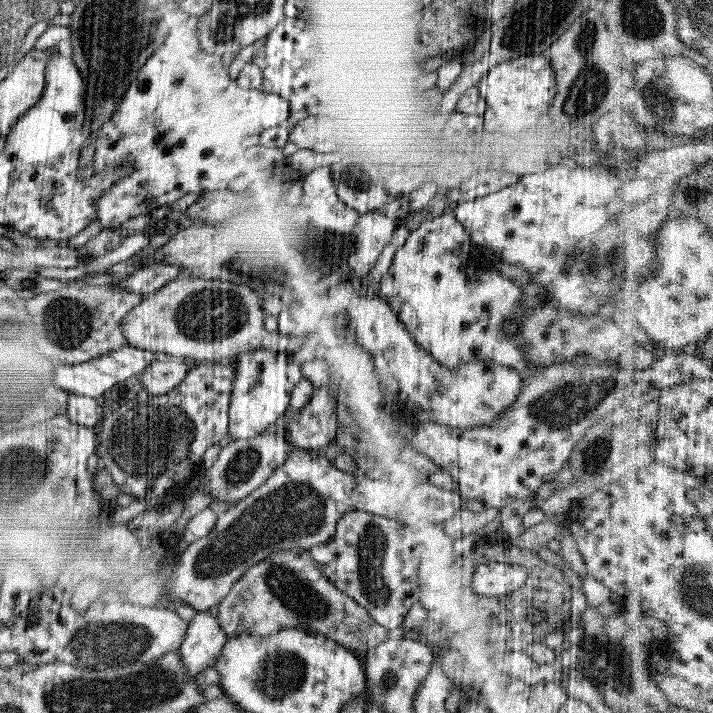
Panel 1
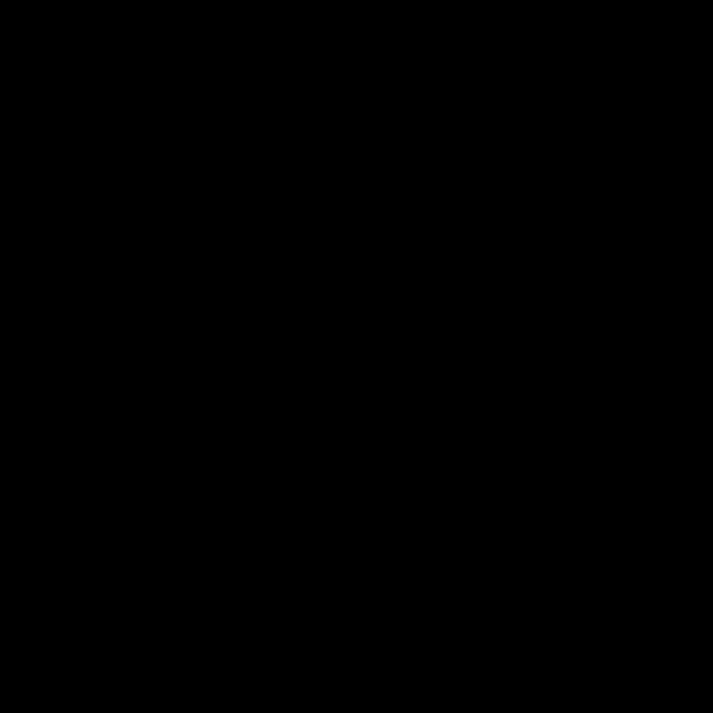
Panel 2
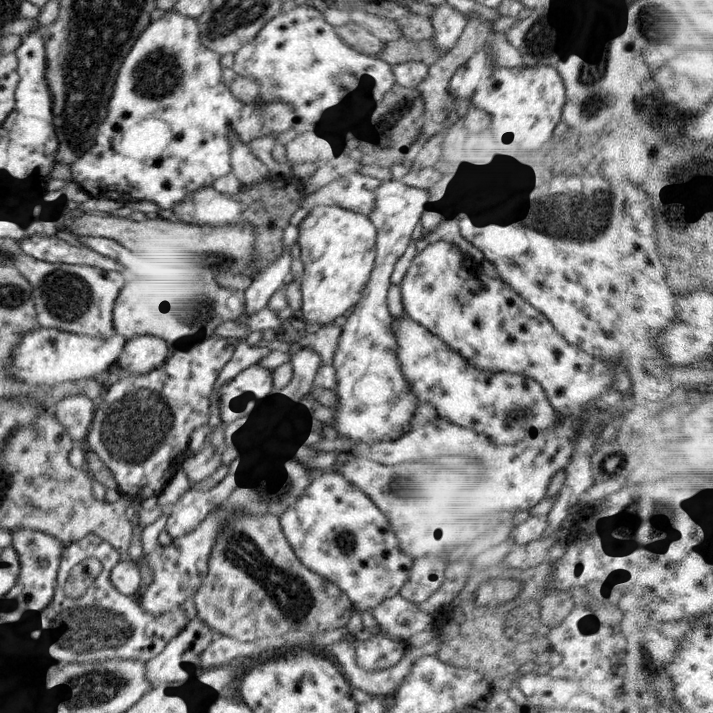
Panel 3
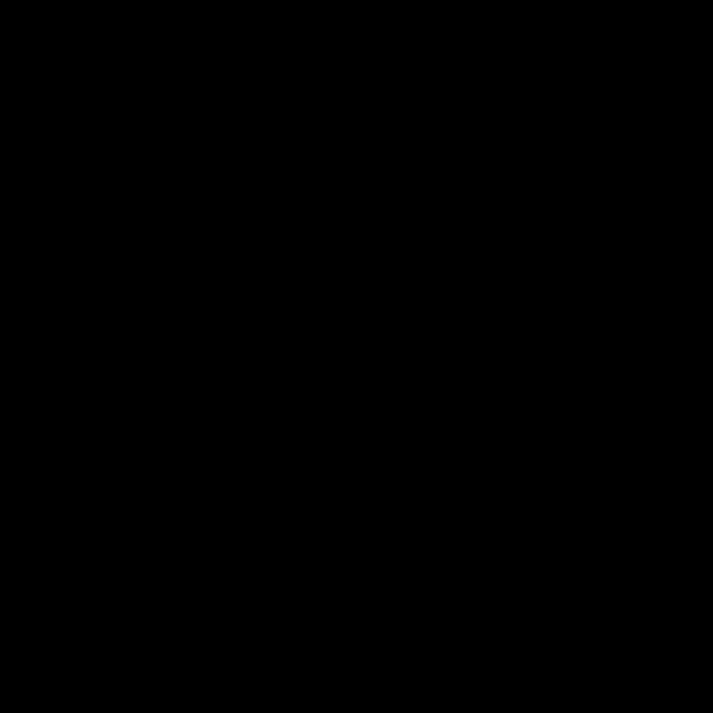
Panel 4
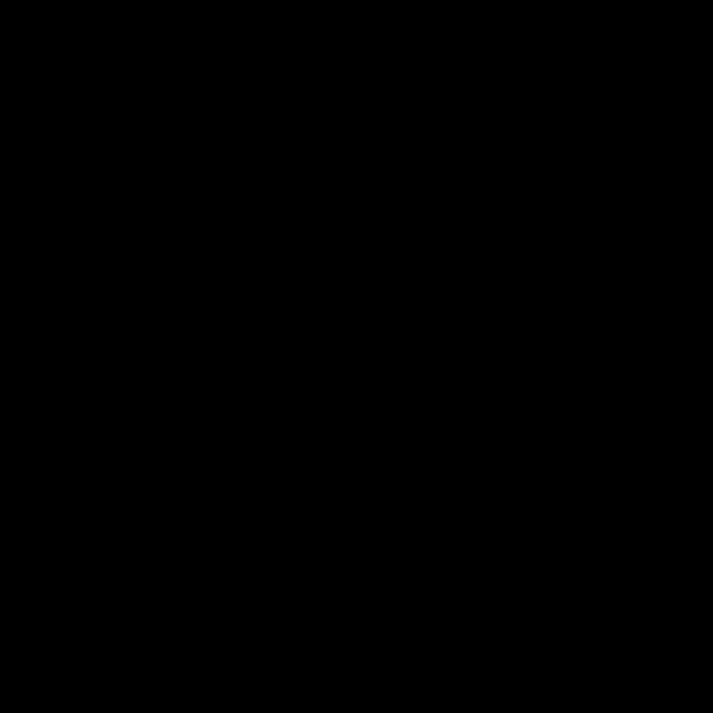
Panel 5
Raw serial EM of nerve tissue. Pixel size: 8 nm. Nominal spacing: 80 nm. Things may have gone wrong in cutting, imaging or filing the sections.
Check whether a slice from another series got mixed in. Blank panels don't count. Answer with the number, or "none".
none

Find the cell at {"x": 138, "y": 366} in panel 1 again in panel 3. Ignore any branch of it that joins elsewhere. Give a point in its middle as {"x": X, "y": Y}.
{"x": 49, "y": 356}

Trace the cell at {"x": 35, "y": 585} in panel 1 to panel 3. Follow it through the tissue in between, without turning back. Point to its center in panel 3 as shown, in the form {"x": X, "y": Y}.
{"x": 3, "y": 578}

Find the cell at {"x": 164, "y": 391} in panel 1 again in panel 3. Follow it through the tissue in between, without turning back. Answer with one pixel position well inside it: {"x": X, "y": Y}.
{"x": 147, "y": 353}

